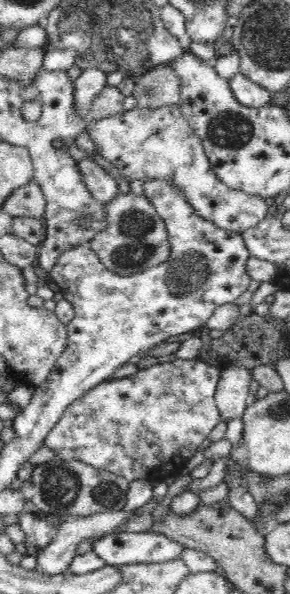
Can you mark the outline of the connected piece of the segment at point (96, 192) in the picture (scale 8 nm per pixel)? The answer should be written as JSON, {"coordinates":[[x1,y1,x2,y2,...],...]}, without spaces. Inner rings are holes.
{"coordinates":[[91,159,77,161,83,180,87,183,87,190,91,196,101,204,107,204,117,193,117,181,110,176,97,162]]}

